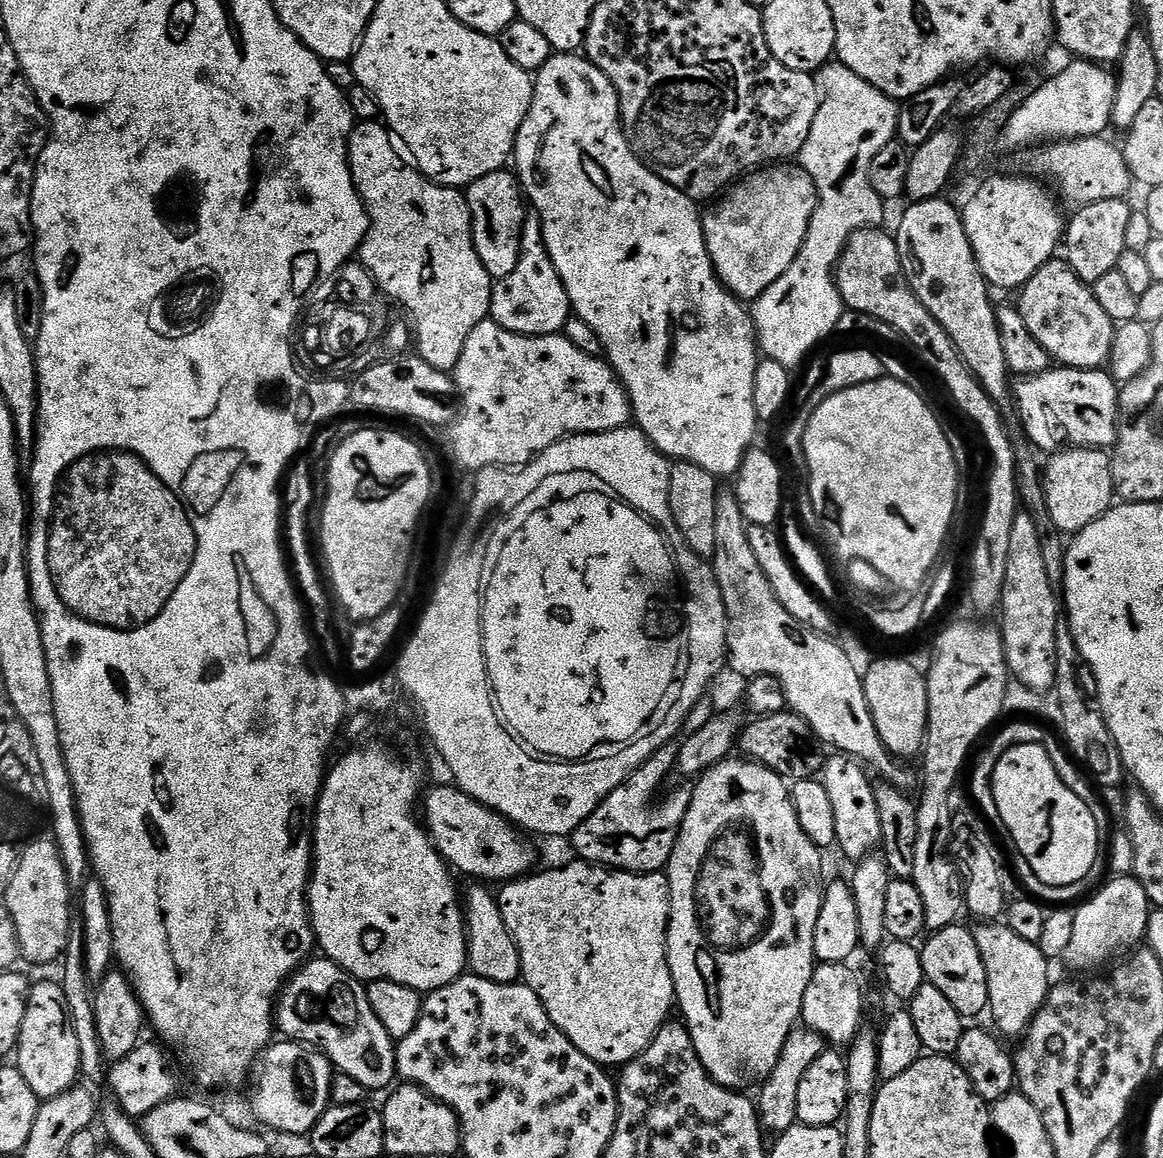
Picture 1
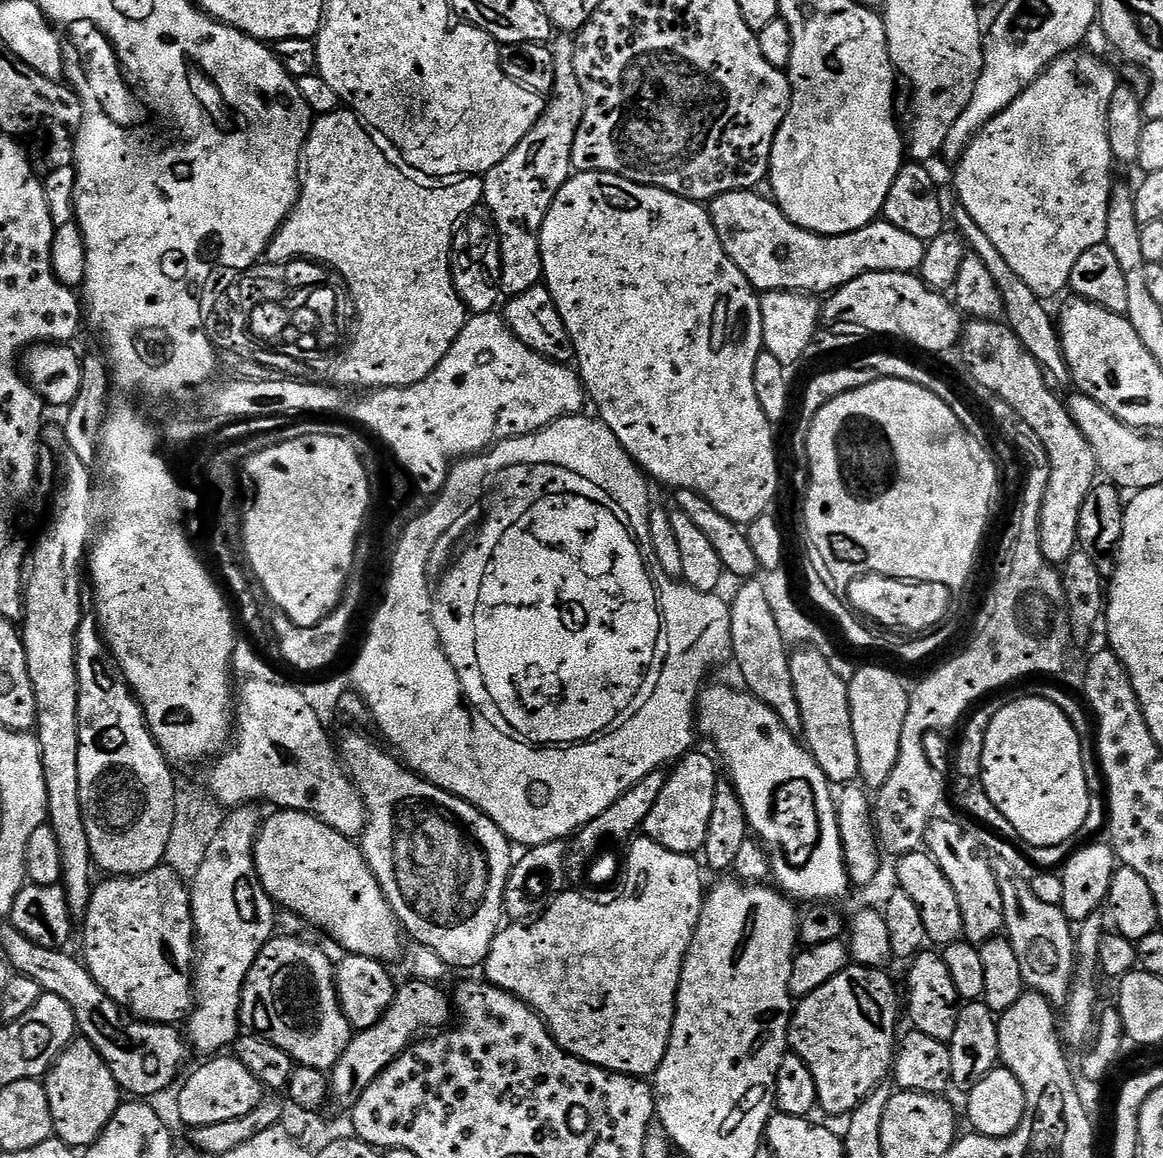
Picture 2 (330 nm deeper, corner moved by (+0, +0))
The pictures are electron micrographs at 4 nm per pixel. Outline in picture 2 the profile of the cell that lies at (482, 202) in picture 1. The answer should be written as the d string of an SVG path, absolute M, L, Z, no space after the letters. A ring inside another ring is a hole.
M473 215L457 231L452 258L452 281L456 293L460 295L465 308L472 314L493 311L497 307L495 304L501 303L500 296L502 297L500 272L503 256L500 255L500 234L496 230L495 223L487 215L484 215L485 217L480 215Z

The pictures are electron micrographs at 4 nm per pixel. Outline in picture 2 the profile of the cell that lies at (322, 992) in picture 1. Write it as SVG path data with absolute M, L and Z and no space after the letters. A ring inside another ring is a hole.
M277 935L261 950L248 975L242 1012L252 1016L255 1035L286 1050L297 1065L306 1068L335 1068L354 1037L352 1023L340 1005L334 960L296 936Z

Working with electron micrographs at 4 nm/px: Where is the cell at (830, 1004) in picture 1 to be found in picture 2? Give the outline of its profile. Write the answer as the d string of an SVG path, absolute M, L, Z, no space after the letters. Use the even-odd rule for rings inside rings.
M849 966L842 970L826 986L818 986L814 994L803 997L795 1005L792 1025L788 1027L788 1042L791 1051L814 1074L814 1084L818 1086L819 1107L825 1108L832 1116L847 1117L879 1084L889 1079L894 1068L898 1047L896 1023L902 1016L902 1004L896 1001L896 988L890 977L880 968Z

